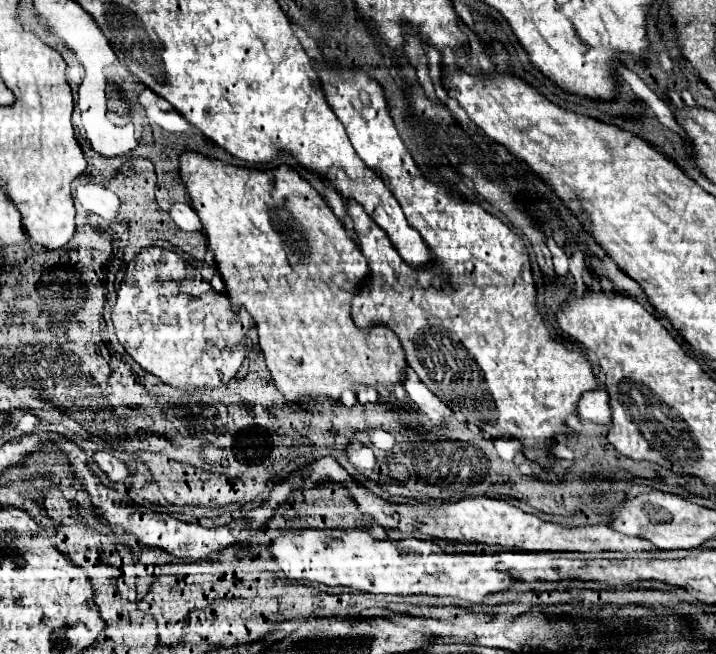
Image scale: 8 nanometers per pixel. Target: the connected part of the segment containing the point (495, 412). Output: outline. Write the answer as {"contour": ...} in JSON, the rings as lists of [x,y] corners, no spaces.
{"contour":[[[314,63],[314,69],[318,71],[326,99],[330,107],[336,107],[336,117],[346,127],[358,157],[374,173],[378,173],[378,177],[382,177],[384,185],[400,203],[408,223],[422,235],[422,239],[438,257],[438,263],[430,271],[418,271],[406,265],[392,247],[388,235],[368,217],[368,213],[356,201],[346,201],[348,215],[354,221],[354,229],[360,239],[360,251],[372,269],[372,277],[364,289],[356,291],[352,299],[354,323],[360,329],[388,325],[404,345],[410,367],[416,371],[420,381],[452,409],[458,423],[474,425],[478,429],[494,425],[496,431],[492,431],[488,437],[518,439],[522,443],[522,453],[530,461],[544,469],[552,469],[552,443],[558,435],[568,435],[568,415],[576,415],[578,399],[588,391],[596,391],[598,383],[590,363],[580,353],[560,345],[548,333],[542,313],[536,305],[536,283],[524,241],[498,217],[486,213],[480,205],[454,197],[446,193],[442,185],[430,183],[422,177],[392,123],[384,89],[364,71],[340,69],[320,63]]]}

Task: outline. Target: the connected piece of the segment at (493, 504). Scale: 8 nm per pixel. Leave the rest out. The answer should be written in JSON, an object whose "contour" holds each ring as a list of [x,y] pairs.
{"contour":[[[338,465],[338,483],[350,491],[352,501],[358,505],[362,515],[372,517],[380,527],[386,531],[422,531],[428,533],[432,539],[448,541],[448,543],[482,543],[482,545],[500,545],[518,551],[570,551],[570,553],[584,553],[584,557],[594,559],[602,555],[628,555],[632,551],[660,551],[650,541],[642,537],[628,537],[618,531],[612,531],[606,525],[586,525],[586,527],[564,527],[556,523],[546,523],[534,515],[522,513],[512,501],[476,497],[476,499],[462,499],[458,503],[414,503],[414,505],[396,505],[376,499],[366,487],[352,481],[350,475]]]}

